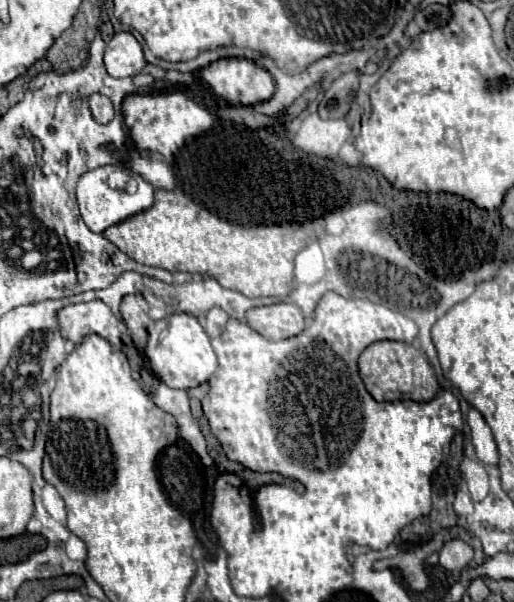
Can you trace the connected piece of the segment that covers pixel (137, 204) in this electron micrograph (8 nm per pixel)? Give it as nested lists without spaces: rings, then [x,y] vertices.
[[[101,166],[101,168],[95,168],[95,170],[89,170],[81,176],[79,184],[77,184],[77,200],[79,200],[79,208],[81,208],[81,216],[87,224],[87,228],[91,232],[97,232],[97,234],[103,234],[109,226],[115,226],[147,208],[153,206],[153,186],[149,182],[145,182],[141,176],[137,174],[131,174],[131,178],[137,182],[137,192],[129,194],[129,192],[123,192],[123,190],[113,190],[109,184],[107,184],[107,178],[111,172],[115,170],[121,170],[121,166]]]

